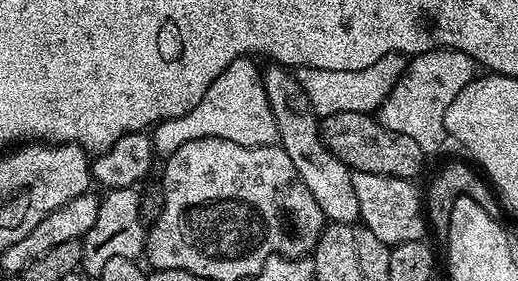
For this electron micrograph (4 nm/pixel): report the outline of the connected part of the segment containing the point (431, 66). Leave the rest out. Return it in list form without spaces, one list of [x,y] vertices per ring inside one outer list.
[[[436,48],[424,54],[414,55],[408,61],[401,80],[389,92],[389,96],[379,105],[377,117],[389,132],[409,136],[409,140],[421,144],[424,152],[431,152],[448,137],[445,128],[445,112],[449,104],[457,100],[461,88],[465,88],[477,76],[477,63],[460,50]]]

